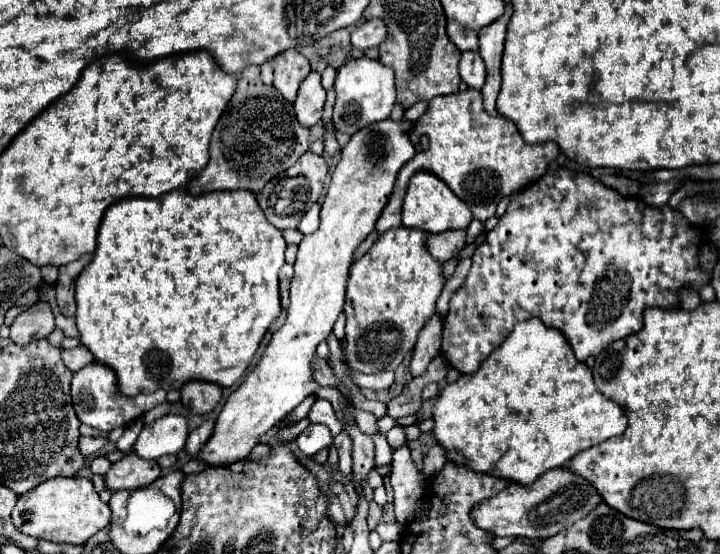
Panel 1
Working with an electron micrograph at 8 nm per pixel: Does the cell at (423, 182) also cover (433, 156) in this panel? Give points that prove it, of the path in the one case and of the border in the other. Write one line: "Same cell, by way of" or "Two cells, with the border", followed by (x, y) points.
Two cells, with the border (402, 226), (403, 202), (410, 179), (421, 171), (433, 173), (438, 179), (444, 181), (452, 190), (452, 193), (457, 195), (470, 208), (473, 218)

